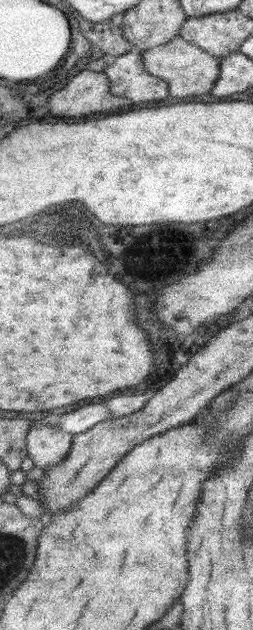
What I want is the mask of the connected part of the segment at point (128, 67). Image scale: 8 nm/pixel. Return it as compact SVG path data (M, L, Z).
M136 49L114 59L104 71L112 93L135 103L154 102L171 97L168 82L152 75L144 65L142 51Z

